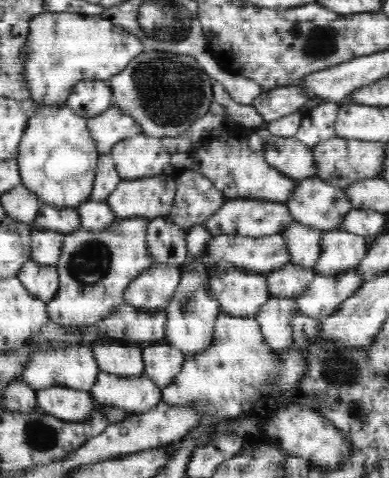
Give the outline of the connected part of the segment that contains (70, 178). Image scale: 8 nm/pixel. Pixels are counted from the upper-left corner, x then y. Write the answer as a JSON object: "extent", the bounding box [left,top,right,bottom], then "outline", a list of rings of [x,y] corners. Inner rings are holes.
{"extent":[16,103,101,208],"outline":[[[66,103],[40,105],[28,119],[26,131],[18,145],[16,161],[22,185],[32,191],[43,204],[78,208],[91,198],[93,173],[101,154],[95,148],[86,122],[87,118],[76,115]]]}

